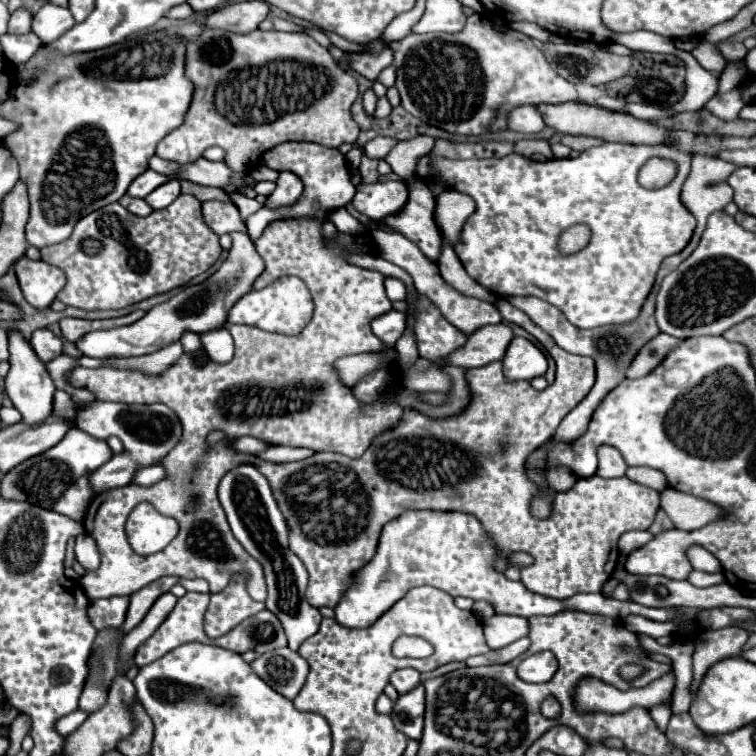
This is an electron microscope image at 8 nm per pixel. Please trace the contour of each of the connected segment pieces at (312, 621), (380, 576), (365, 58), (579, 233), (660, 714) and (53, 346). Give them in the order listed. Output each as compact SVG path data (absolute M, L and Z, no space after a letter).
M242 464L230 470L222 478L218 486L218 498L226 512L226 518L234 536L258 562L262 562L264 574L266 574L266 586L268 586L268 598L264 604L270 612L274 612L280 618L288 636L288 648L298 650L304 640L308 640L318 632L322 616L318 608L306 602L304 590L308 584L308 574L302 562L296 558L296 554L292 554L288 548L286 524L272 496L268 480L254 466Z
M428 510L406 512L384 526L376 556L358 572L360 576L354 578L354 584L338 602L336 622L346 628L368 628L414 586L434 586L454 598L466 596L472 600L486 600L494 604L498 614L516 614L524 618L558 614L564 608L604 614L616 620L624 620L628 614L640 614L656 622L676 622L682 616L676 608L644 608L630 600L620 602L602 594L576 594L560 602L530 592L522 582L512 582L504 574L498 574L492 568L494 560L496 548L486 542L484 530L474 516Z
M331 44L329 52L336 61L348 60L350 68L356 70L358 74L362 74L368 80L374 80L394 60L392 58L392 48L388 48L388 46L380 52L374 52L374 54L347 54Z
M584 224L570 226L568 230L564 230L564 234L560 234L560 242L558 242L560 254L576 254L576 252L580 252L588 244L588 238L590 238L588 226L584 226Z
M656 706L656 708L652 708L650 710L650 716L652 716L652 720L656 722L656 726L658 726L658 730L660 732L664 732L666 730L666 724L668 724L668 720L670 720L670 708L664 708L664 706Z
M36 330L30 338L30 346L42 362L50 362L52 358L62 354L62 340L50 330Z

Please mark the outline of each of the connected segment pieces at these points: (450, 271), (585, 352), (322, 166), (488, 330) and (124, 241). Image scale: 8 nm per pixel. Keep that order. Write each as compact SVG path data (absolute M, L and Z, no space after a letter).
M442 244L438 267L443 279L460 293L466 296L482 298L482 300L488 300L488 302L496 302L498 300L498 296L494 292L490 292L488 288L480 286L476 280L472 280L466 274L466 270L464 270L460 258L456 256L452 244Z
M662 262L660 266L660 272L656 276L656 282L654 282L654 288L646 300L646 304L642 306L642 312L640 316L632 322L632 324L624 324L624 326L604 326L604 328L596 328L596 330L580 330L576 326L572 326L568 322L568 318L564 318L564 314L560 314L560 310L556 310L556 306L540 300L540 298L508 298L508 302L516 308L520 308L522 312L526 312L530 316L532 322L536 322L546 334L550 334L554 338L554 342L564 348L566 352L570 354L580 354L580 356L590 356L596 360L596 384L592 386L592 390L588 392L588 396L560 422L554 438L556 440L574 440L578 438L580 434L584 434L584 430L588 428L588 422L596 410L596 406L600 404L600 398L604 398L618 382L624 380L624 372L626 368L630 366L630 362L634 360L634 356L638 354L638 350L650 340L654 338L660 330L654 322L654 300L656 300L656 294L660 290L660 284L664 280L666 274L670 274L672 270L676 270L680 266L680 262Z
M284 142L284 144L276 146L274 150L270 150L268 154L264 154L262 164L266 164L272 170L294 172L302 180L304 192L298 198L298 202L288 206L288 208L270 210L268 206L262 206L258 212L248 216L246 226L248 226L248 236L252 240L260 238L264 228L270 222L276 222L276 220L318 218L318 220L326 222L330 210L338 210L338 208L348 206L348 202L352 202L352 198L356 194L356 186L350 182L350 170L346 166L346 158L340 154L340 150L332 150L332 148L326 148L326 146L320 146L320 144L312 144L312 142Z
M504 322L494 326L482 326L480 330L468 336L468 342L460 350L456 350L448 358L448 362L452 362L452 366L462 368L486 366L490 362L504 358L504 352L512 338L514 338L512 328Z
M180 194L168 208L140 218L124 206L108 204L84 216L68 240L40 250L42 260L64 270L66 286L58 300L82 310L120 310L156 294L184 286L220 258L218 234L202 218L202 204Z

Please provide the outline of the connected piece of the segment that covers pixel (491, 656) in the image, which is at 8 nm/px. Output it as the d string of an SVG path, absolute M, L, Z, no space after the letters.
M516 640L500 650L492 650L484 656L472 656L466 660L466 666L484 666L484 664L506 664L514 658L518 658L522 652L526 652L530 646L530 640Z

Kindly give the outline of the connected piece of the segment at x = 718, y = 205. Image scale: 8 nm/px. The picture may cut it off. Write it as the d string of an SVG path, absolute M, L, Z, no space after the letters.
M694 154L692 156L692 172L688 176L688 180L684 182L682 188L682 202L684 206L694 214L694 218L698 220L698 226L694 230L694 236L690 240L690 244L684 248L684 252L692 252L696 248L696 244L700 242L700 236L706 228L706 220L710 214L724 210L724 206L732 200L732 188L728 186L726 178L736 170L736 166L732 162L726 162L718 156L706 156L706 154Z

